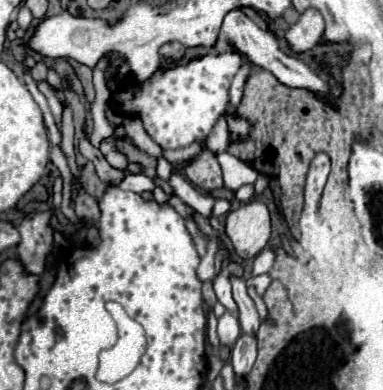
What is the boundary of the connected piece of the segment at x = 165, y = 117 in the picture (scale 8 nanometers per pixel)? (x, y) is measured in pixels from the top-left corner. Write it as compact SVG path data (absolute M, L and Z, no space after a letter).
M240 53L206 55L186 65L160 69L156 77L140 85L128 85L112 97L112 107L124 115L140 117L148 135L162 149L186 147L194 141L204 141L218 117L228 107L228 87L242 65Z

